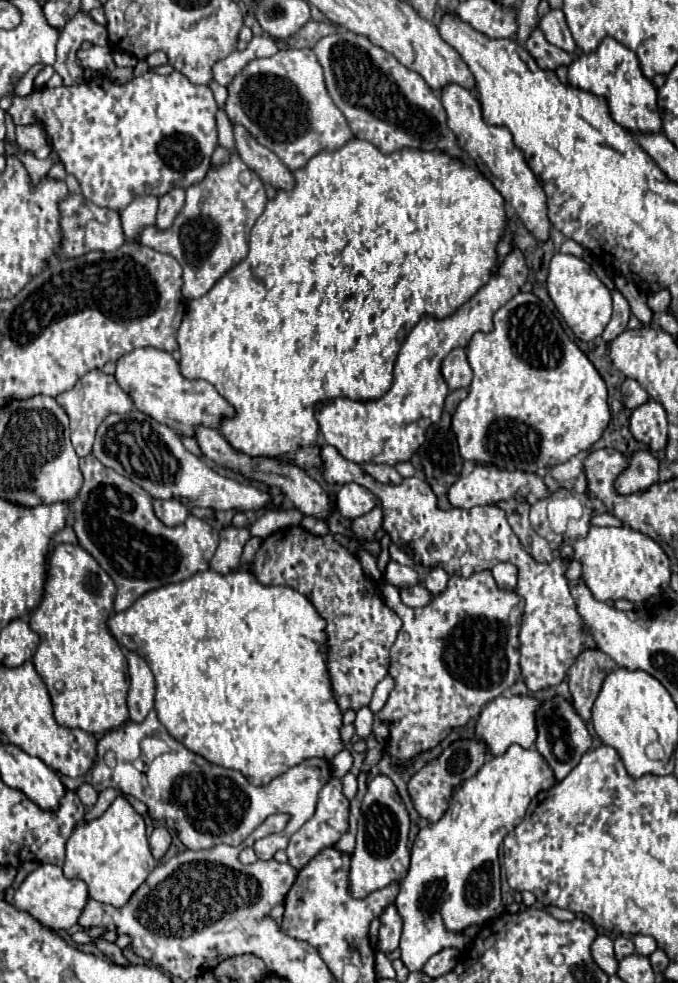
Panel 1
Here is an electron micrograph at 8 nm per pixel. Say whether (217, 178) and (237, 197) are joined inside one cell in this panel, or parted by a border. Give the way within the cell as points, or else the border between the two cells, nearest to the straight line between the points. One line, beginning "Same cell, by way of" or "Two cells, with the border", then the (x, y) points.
Same cell, by way of (223, 186)

